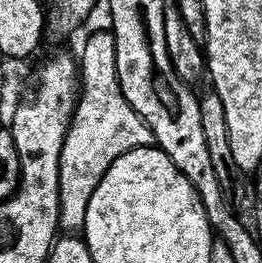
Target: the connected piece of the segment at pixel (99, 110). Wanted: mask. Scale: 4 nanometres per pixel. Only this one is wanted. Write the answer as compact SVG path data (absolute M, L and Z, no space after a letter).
M109 30L94 32L82 44L80 55L80 91L76 96L74 116L70 119L70 127L66 130L64 146L60 150L60 182L58 183L58 226L67 233L77 233L84 226L84 218L88 214L88 198L92 198L92 190L96 190L96 182L104 178L104 170L133 148L149 148L154 144L154 135L149 126L128 106L128 98L118 85L116 78L116 50L114 49L114 33Z

